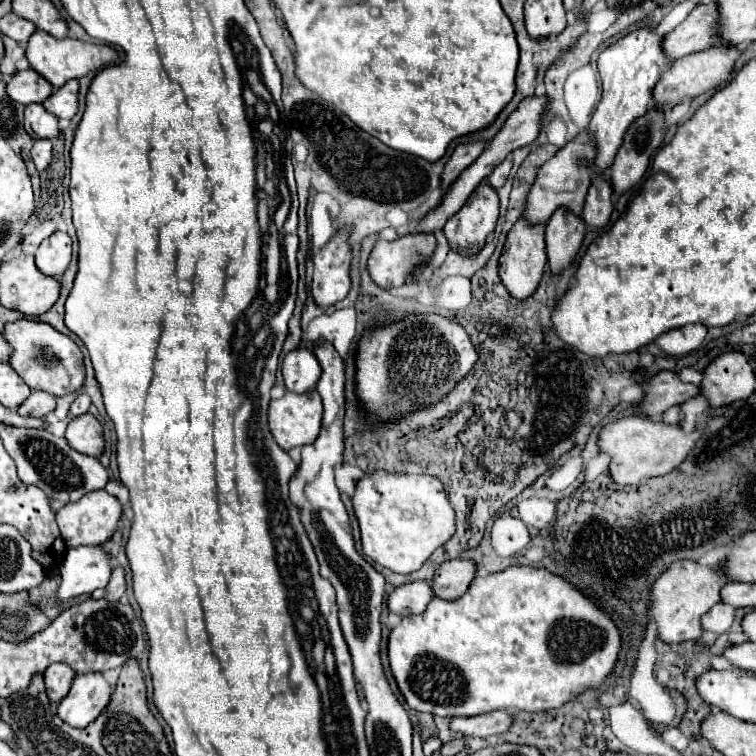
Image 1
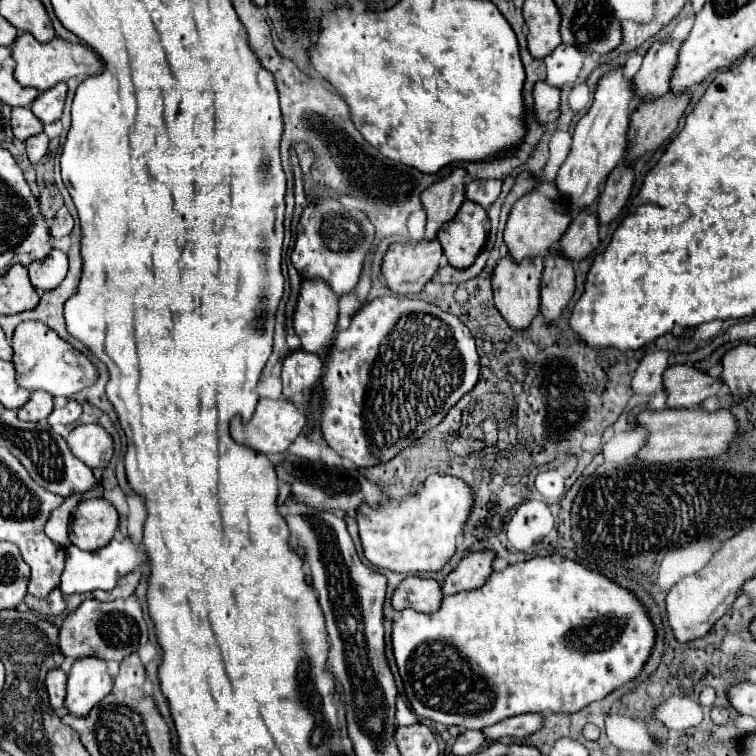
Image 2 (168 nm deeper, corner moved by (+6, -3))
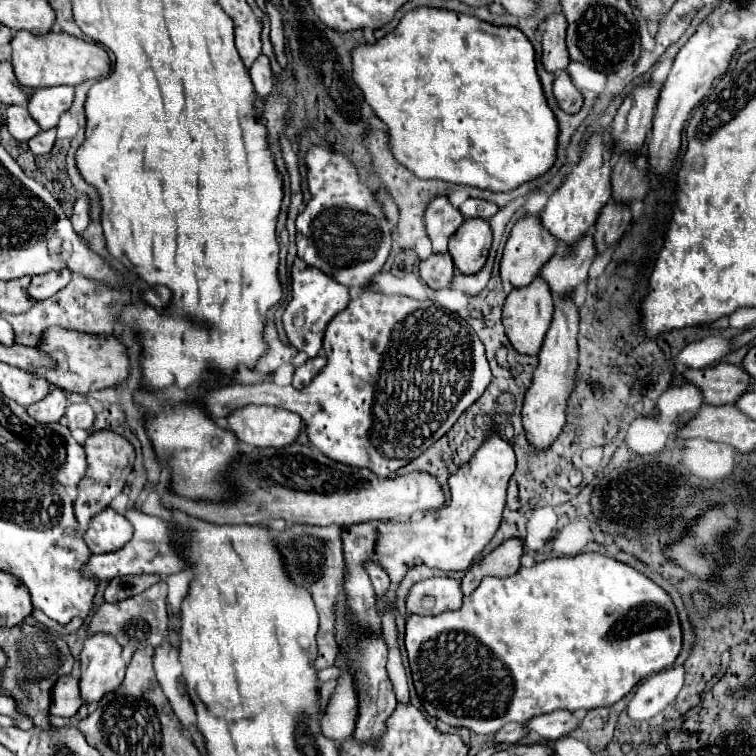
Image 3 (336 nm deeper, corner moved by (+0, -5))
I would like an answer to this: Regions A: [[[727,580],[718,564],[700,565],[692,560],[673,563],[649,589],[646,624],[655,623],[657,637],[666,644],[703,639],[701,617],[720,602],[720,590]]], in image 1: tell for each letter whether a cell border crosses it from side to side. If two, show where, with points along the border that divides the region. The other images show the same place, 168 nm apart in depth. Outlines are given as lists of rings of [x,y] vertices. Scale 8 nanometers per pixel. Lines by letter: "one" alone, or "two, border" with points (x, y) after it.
A: one

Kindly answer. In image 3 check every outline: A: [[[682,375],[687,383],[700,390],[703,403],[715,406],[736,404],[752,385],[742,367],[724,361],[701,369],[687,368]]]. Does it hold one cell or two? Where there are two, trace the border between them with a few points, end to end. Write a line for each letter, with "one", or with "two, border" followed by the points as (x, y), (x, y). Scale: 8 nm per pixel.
A: one

